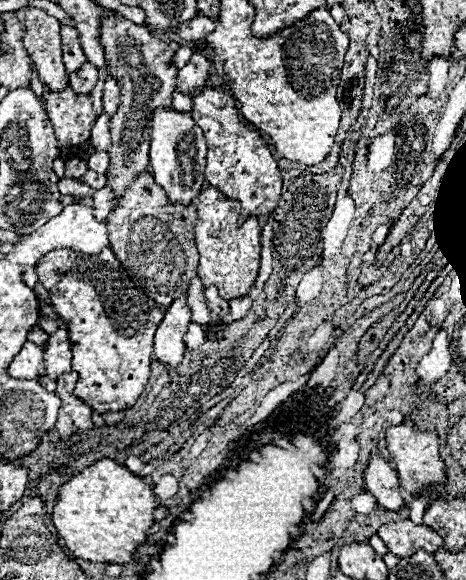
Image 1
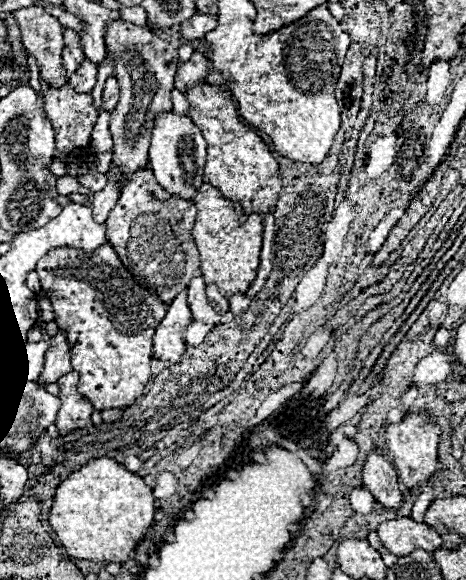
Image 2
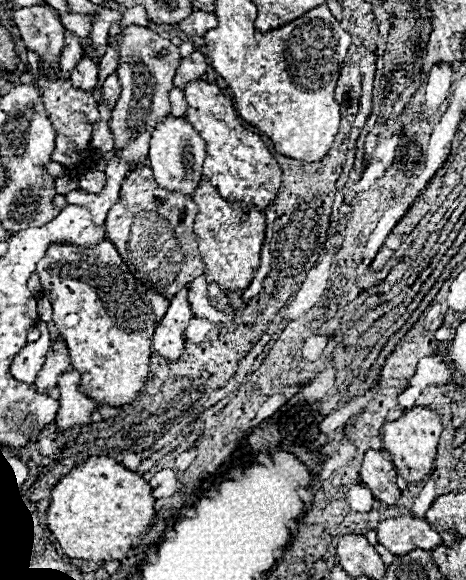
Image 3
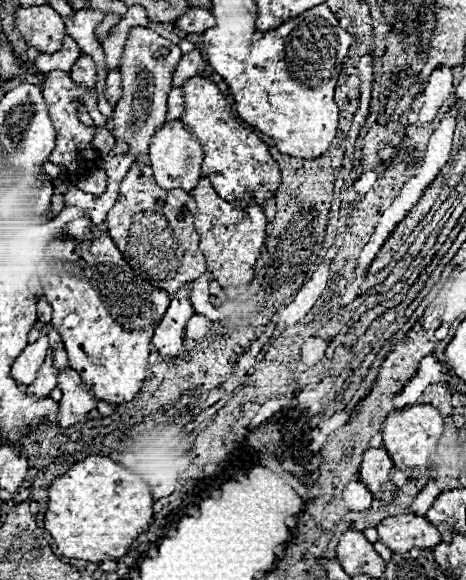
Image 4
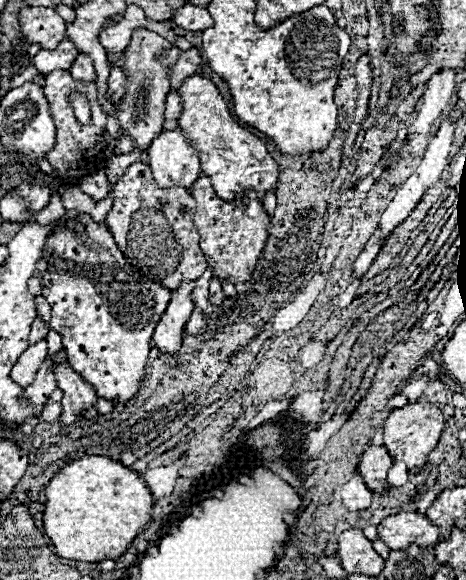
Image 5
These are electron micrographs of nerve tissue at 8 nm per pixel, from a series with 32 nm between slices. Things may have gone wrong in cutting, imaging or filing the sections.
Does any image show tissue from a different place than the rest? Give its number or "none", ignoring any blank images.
none

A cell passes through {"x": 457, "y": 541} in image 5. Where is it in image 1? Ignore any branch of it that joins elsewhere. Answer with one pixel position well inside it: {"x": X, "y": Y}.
{"x": 462, "y": 576}

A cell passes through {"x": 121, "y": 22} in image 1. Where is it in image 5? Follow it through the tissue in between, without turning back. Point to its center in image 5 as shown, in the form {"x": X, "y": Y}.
{"x": 147, "y": 60}

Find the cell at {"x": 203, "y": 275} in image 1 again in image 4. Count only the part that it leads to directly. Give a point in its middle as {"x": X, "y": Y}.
{"x": 232, "y": 238}

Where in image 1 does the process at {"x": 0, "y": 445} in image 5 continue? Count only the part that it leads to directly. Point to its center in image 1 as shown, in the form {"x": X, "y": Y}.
{"x": 10, "y": 478}

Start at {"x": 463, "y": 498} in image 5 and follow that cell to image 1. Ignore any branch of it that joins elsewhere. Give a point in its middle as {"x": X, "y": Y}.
{"x": 449, "y": 518}

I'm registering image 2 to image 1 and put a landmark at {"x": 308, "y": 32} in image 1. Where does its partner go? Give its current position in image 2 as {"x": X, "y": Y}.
{"x": 308, "y": 32}

